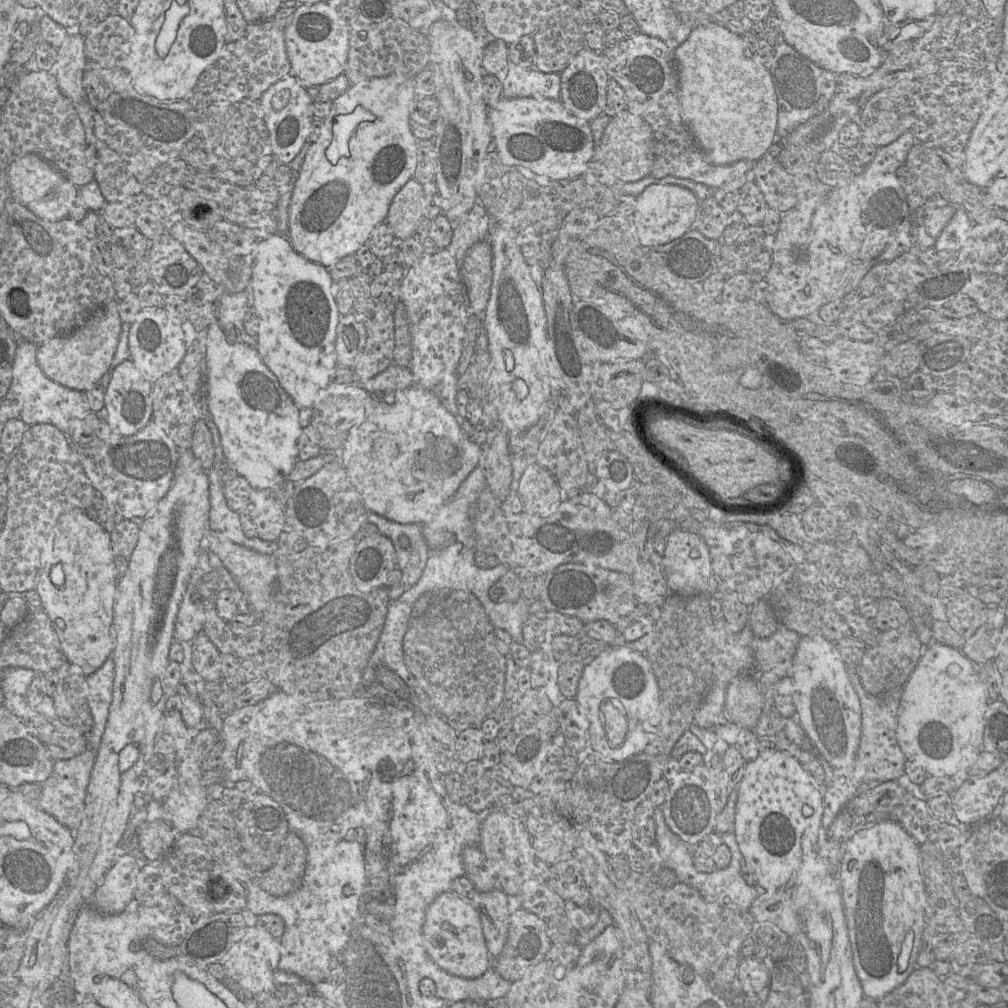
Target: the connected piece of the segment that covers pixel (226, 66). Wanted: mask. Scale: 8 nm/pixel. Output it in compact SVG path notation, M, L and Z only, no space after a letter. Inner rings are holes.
M272 19L248 23L238 40L226 43L216 65L219 80L214 90L208 94L209 102L236 104L244 99L259 100L271 85L291 74L284 29L278 27Z

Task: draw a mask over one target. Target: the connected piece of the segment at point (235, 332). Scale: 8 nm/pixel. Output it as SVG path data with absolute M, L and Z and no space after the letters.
M223 292L218 306L217 320L229 343L244 343L257 349L256 337L248 335L243 318L248 307L248 292Z

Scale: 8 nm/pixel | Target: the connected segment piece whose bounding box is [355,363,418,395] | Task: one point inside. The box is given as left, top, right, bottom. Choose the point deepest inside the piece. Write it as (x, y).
(394, 377)

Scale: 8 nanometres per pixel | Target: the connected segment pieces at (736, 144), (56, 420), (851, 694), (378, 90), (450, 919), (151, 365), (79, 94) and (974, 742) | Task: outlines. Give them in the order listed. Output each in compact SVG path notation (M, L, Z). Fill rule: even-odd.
M695 24L689 36L673 50L674 62L677 72L680 109L686 126L690 130L698 147L705 158L714 165L728 165L739 160L758 161L777 140L778 102L769 69L760 61L756 52L753 52L746 44L742 35L730 31L728 28L717 24Z
M19 340L12 367L9 392L19 394L23 400L20 419L27 425L52 424L63 433L70 430L73 421L81 421L91 412L85 392L66 388L49 379L37 363L38 346L28 340Z
M819 635L801 637L789 677L794 682L796 719L818 755L825 758L833 769L851 765L860 741L861 707L835 643Z
M391 74L385 77L372 78L364 82L351 84L342 95L332 101L330 112L323 121L320 135L310 145L304 157L289 203L288 234L283 237L289 241L296 252L311 262L321 264L329 270L341 258L348 255L355 255L356 251L368 241L373 229L379 224L386 222L393 198L410 179L414 178L417 167L418 140L413 135L409 122L410 113L416 100L415 77L408 77L404 74Z
M451 890L440 894L429 905L422 928L422 941L432 960L455 976L474 979L492 967L477 907Z
M162 306L142 308L131 324L128 338L130 357L145 379L154 383L164 375L177 370L186 351L181 321L171 316Z
M68 31L63 43L57 49L54 76L62 94L73 103L86 100L83 88L86 63L84 37L76 31Z
M932 642L906 681L900 698L896 739L906 760L917 763L928 776L952 777L960 770L968 770L983 751L985 712L989 703L986 687L970 661L956 648Z

